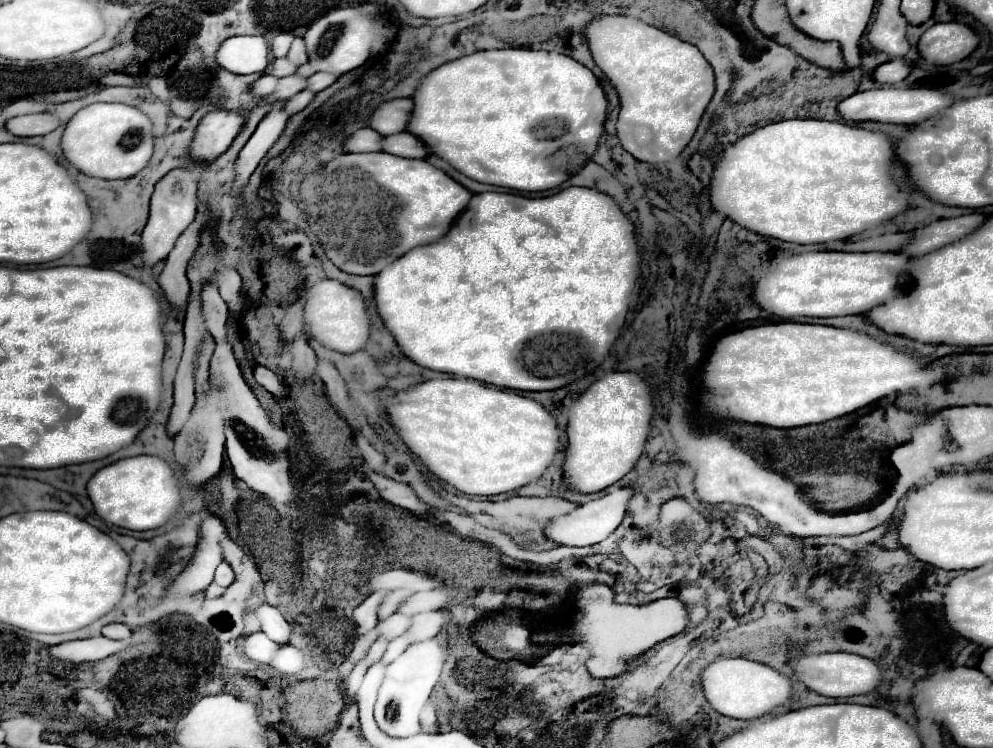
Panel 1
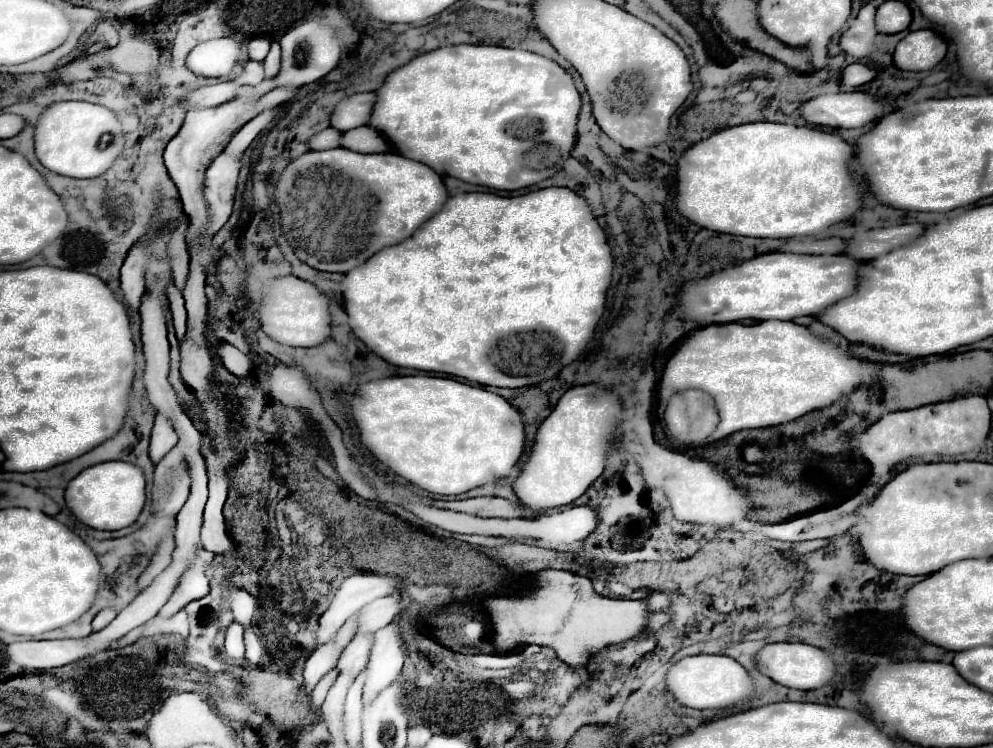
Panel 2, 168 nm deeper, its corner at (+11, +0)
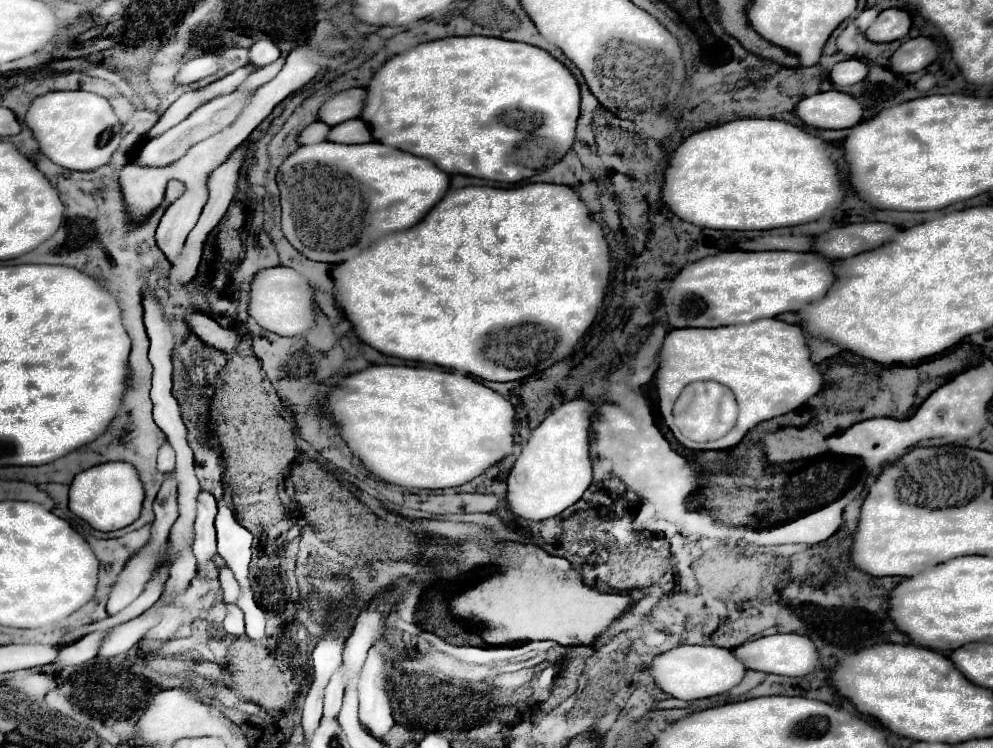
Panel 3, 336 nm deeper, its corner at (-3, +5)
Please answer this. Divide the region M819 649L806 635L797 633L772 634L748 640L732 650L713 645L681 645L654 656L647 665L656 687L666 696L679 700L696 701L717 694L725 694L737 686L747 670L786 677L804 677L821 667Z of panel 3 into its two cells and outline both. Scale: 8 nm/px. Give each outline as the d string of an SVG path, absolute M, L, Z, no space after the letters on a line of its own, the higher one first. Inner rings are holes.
M779 633L748 640L732 648L731 654L734 654L734 657L738 658L747 670L780 674L786 677L804 677L815 673L821 667L818 651L815 642L806 635Z
M681 645L654 656L647 665L656 687L666 696L696 701L725 694L745 677L747 668L731 654L731 650L713 645Z

